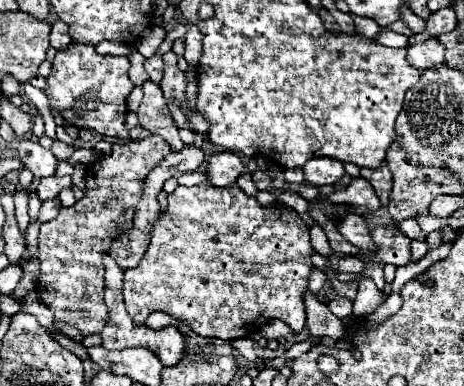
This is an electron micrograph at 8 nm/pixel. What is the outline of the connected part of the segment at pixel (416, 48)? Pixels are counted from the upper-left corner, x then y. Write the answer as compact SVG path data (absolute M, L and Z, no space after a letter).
M431 37L423 43L413 43L407 47L407 61L417 67L419 71L425 71L433 65L443 65L443 43L437 37Z

